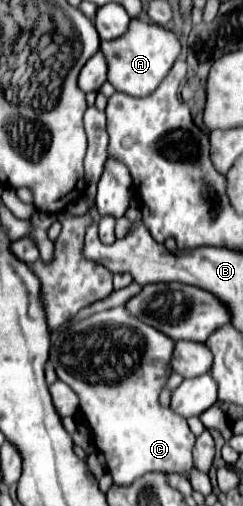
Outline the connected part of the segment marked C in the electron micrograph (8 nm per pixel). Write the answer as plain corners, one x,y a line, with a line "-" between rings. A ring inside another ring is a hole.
125,307
101,311
89,319
83,319
81,323
61,327
51,345
49,361
53,363
57,377
79,395
81,411
93,431
95,447
105,453
107,469
113,475
115,485
129,485
147,471
179,473
189,479
189,473
193,469
191,451
195,445
195,435
181,415
173,413
169,407
159,405
161,387
171,375
171,353
173,339
131,317

